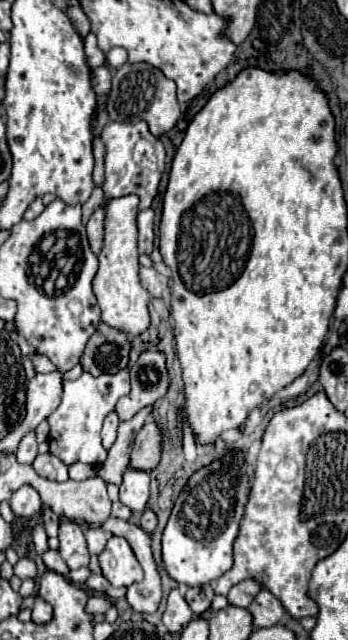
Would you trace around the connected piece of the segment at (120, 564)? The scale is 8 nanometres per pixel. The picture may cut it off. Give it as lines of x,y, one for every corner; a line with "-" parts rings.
112,537
108,541
106,549
100,553
100,567
114,587
128,587
142,581
142,567
124,537

